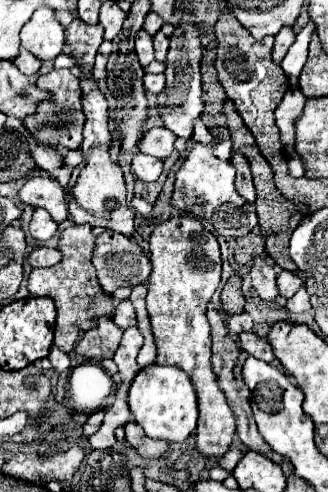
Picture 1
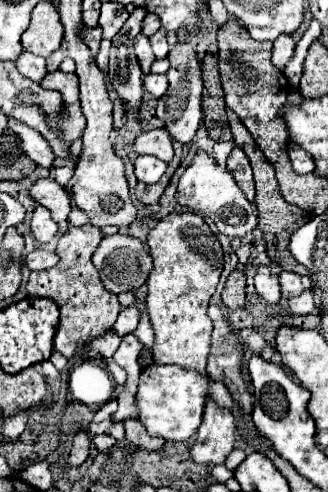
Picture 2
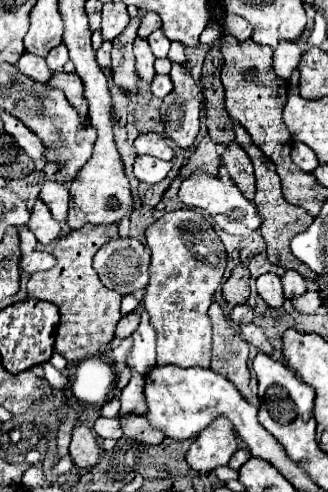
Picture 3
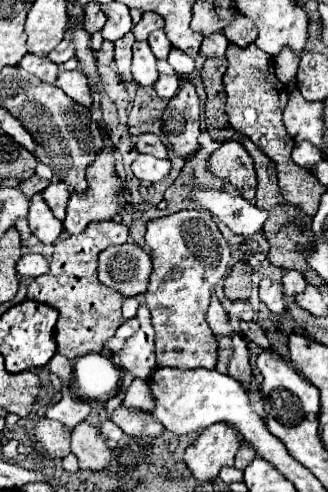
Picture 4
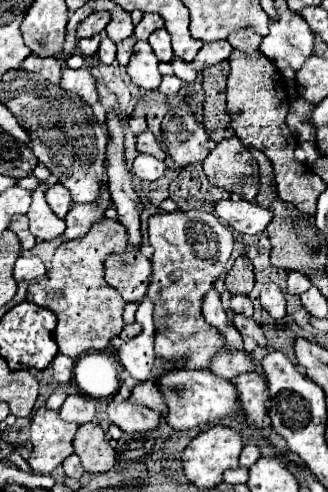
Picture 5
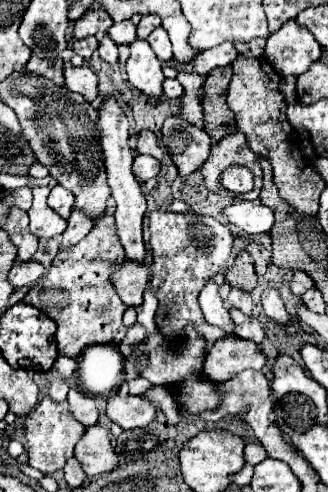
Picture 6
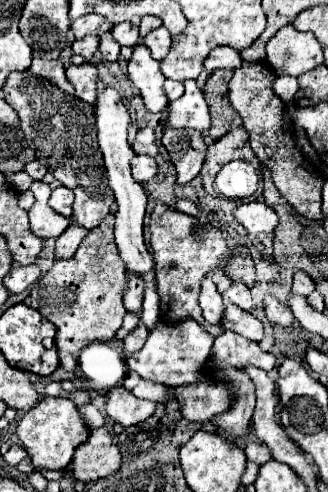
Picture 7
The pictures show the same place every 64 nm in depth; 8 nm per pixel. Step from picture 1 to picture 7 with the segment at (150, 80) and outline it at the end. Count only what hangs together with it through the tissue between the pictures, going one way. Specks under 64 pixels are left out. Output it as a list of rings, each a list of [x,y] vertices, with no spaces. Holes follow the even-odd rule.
[[[166,80],[164,90],[166,90],[166,96],[168,96],[170,102],[172,102],[172,100],[178,100],[178,98],[184,94],[184,84],[180,84],[180,82],[172,82],[172,80]]]

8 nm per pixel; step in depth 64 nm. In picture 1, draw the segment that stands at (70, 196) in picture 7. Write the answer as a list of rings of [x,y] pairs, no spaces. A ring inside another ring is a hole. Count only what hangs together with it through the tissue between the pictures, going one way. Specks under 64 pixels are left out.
[[[32,178],[20,190],[22,202],[44,208],[50,212],[54,222],[64,222],[68,218],[68,202],[64,188],[54,178]]]

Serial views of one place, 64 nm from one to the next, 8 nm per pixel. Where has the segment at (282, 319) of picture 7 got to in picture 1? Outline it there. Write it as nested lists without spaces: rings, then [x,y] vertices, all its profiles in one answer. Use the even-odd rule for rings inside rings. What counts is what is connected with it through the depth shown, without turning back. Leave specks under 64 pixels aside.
[[[254,258],[252,264],[252,286],[258,292],[262,300],[274,300],[278,296],[278,286],[276,286],[276,272],[274,264],[266,258]]]

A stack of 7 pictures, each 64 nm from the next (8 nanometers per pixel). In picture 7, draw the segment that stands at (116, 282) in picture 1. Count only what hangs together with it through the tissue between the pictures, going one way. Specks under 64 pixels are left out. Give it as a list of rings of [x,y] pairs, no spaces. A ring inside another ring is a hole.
[[[128,274],[128,288],[126,288],[126,294],[124,294],[126,310],[138,314],[140,308],[142,308],[142,296],[144,296],[144,280]]]

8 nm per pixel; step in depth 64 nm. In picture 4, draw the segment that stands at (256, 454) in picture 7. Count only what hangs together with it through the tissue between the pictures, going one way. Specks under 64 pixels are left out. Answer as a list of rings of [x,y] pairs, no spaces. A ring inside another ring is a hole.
[[[242,446],[240,448],[240,452],[236,454],[236,468],[240,468],[240,470],[244,470],[252,460],[256,458],[256,452],[252,450],[252,446]]]

